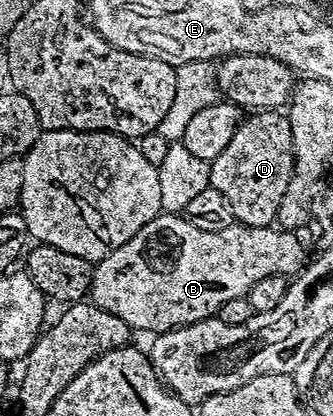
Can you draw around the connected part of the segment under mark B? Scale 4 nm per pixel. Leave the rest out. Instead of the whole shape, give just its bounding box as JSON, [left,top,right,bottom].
[88,212,307,335]

